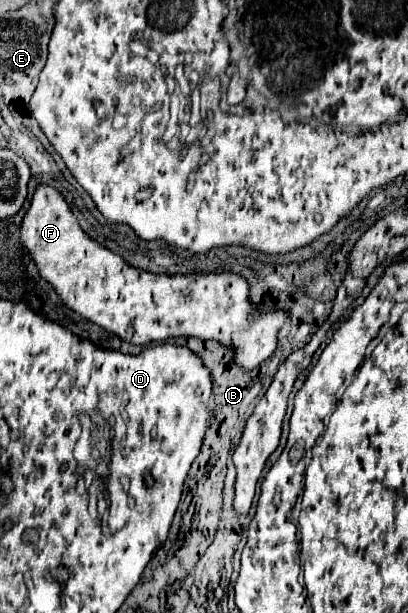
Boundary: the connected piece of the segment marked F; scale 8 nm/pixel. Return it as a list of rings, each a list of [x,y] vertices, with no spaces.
[[[39,186],[31,206],[21,224],[23,246],[33,256],[41,276],[51,282],[63,302],[91,320],[93,324],[117,334],[121,340],[131,344],[151,344],[161,342],[171,336],[197,336],[201,340],[219,340],[235,348],[235,364],[245,370],[255,370],[269,358],[277,348],[277,334],[289,320],[287,312],[271,312],[255,316],[249,302],[249,286],[241,274],[235,272],[209,272],[209,274],[151,274],[147,270],[127,264],[119,254],[91,240],[77,224],[73,212],[69,210],[65,198],[51,186]]]

